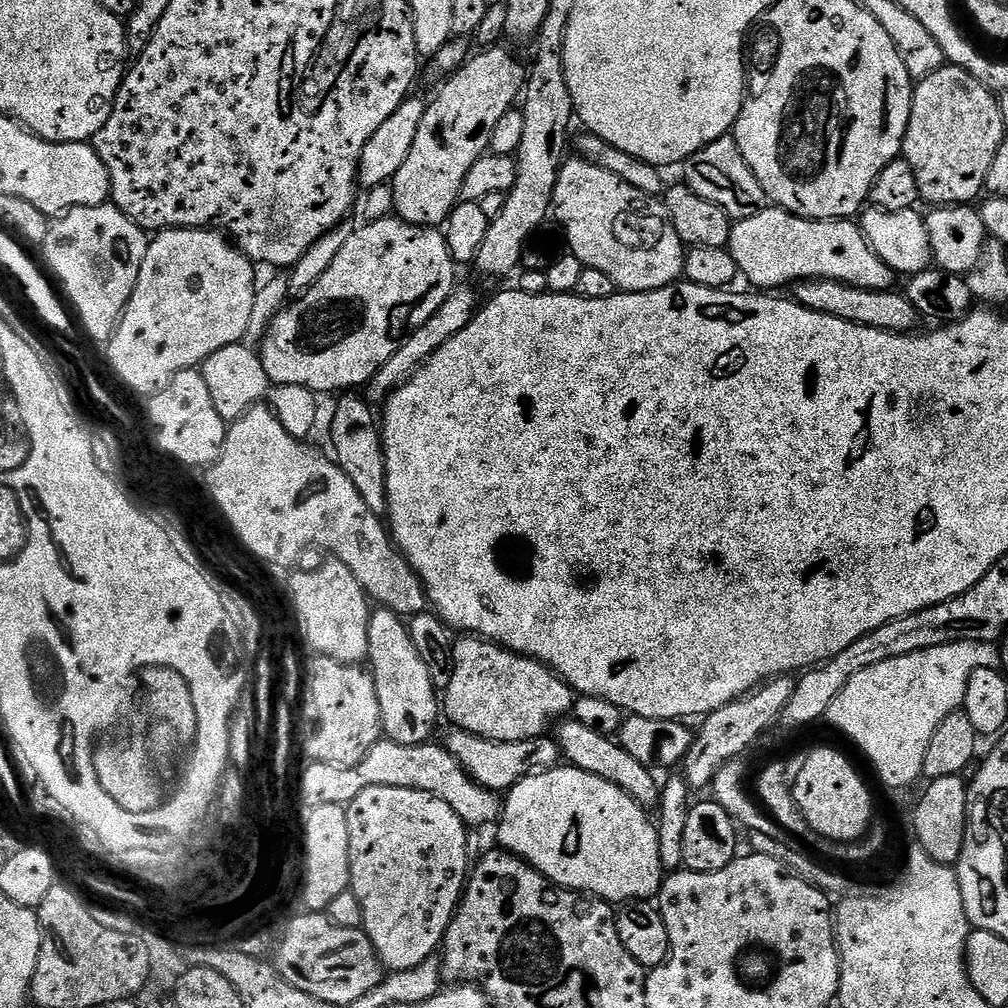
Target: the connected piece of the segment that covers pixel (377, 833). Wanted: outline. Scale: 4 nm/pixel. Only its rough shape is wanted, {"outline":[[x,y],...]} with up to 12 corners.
{"outline":[[422,790],[347,804],[381,965],[416,972],[460,906],[469,829]]}

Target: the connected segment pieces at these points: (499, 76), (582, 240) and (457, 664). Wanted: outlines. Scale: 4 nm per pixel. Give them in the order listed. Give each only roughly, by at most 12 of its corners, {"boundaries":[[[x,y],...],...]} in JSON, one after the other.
{"boundaries":[[[502,47],[443,81],[390,182],[439,229],[526,83]],[[565,159],[552,207],[567,247],[619,291],[683,277],[657,197]],[[471,634],[452,646],[442,712],[487,740],[545,735],[572,687]]]}

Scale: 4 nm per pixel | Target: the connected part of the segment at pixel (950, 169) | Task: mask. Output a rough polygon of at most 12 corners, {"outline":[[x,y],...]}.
{"outline":[[943,66],[912,89],[902,159],[928,206],[968,206],[1006,121]]}

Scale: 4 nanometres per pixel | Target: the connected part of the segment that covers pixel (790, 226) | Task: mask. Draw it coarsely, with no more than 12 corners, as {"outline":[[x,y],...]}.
{"outline":[[779,206],[733,223],[728,252],[756,290],[898,280],[855,219]]}

